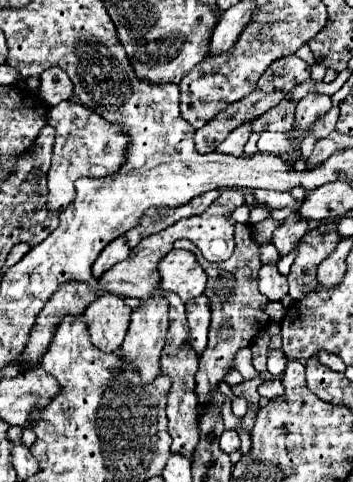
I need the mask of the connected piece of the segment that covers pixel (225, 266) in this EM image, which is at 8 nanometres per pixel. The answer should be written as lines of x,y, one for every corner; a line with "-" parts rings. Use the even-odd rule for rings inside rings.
235,224
234,240
235,248
230,258
227,262
217,262
217,264
207,262
193,242
189,240
175,242
175,248
185,248
193,252
199,264
203,266
203,270
209,274
205,294
209,296
209,302
213,306
213,318
209,328
209,344
201,354
199,372
195,374
195,382
197,382
195,390
199,398
197,414
201,414
201,410
207,404
213,404
213,394
217,392
217,386
225,382
225,374
233,370
231,366
233,366
235,354
241,348
247,348
253,342
253,338
269,324
269,316
263,312
263,306
267,304
265,296
257,290
257,272
261,268
261,260
259,260
259,246
251,238
251,228
247,224
-
221,290
227,290
227,298
221,296

